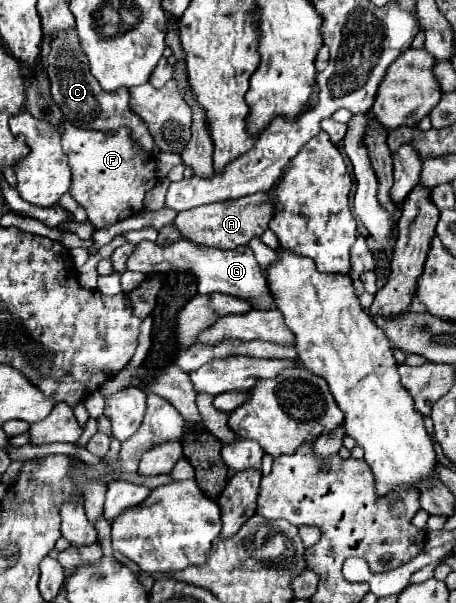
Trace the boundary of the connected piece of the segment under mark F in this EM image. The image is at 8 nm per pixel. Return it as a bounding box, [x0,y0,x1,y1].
[62,123,158,229]

